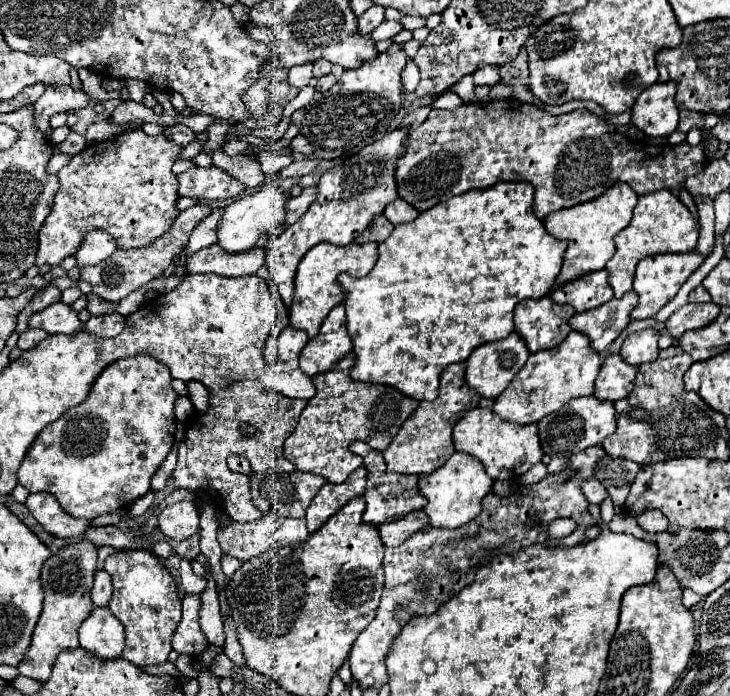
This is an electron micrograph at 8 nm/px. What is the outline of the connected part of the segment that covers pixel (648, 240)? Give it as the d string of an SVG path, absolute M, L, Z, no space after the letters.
M657 190L657 192L639 196L637 206L633 210L633 220L625 230L621 230L615 236L617 250L605 266L611 276L609 282L611 282L611 288L615 290L615 296L621 298L625 292L631 290L631 278L641 258L653 256L653 254L665 254L665 252L689 252L697 246L697 236L699 232L697 232L693 214L673 192Z

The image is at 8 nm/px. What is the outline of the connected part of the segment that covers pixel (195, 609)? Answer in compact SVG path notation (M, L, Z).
M185 596L183 598L183 618L173 636L173 650L179 654L189 654L191 658L199 658L209 642L199 628L199 610L201 596Z

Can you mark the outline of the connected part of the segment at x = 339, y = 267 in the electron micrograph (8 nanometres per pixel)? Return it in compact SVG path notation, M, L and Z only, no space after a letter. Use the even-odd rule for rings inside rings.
M351 242L347 246L333 246L333 244L317 244L317 248L311 248L305 258L299 262L297 276L295 276L295 298L291 304L291 326L305 330L309 338L319 334L319 328L327 314L345 300L345 292L337 280L339 274L355 274L355 276L365 276L371 272L375 266L379 254L377 254L377 242L367 242L367 244L357 244Z

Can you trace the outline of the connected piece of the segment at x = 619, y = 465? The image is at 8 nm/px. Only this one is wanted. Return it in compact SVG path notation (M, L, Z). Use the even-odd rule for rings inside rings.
M605 456L597 462L595 478L605 486L607 494L613 498L617 512L623 510L625 498L627 498L629 488L639 470L641 470L641 466L637 466L635 462L629 462L625 458Z

